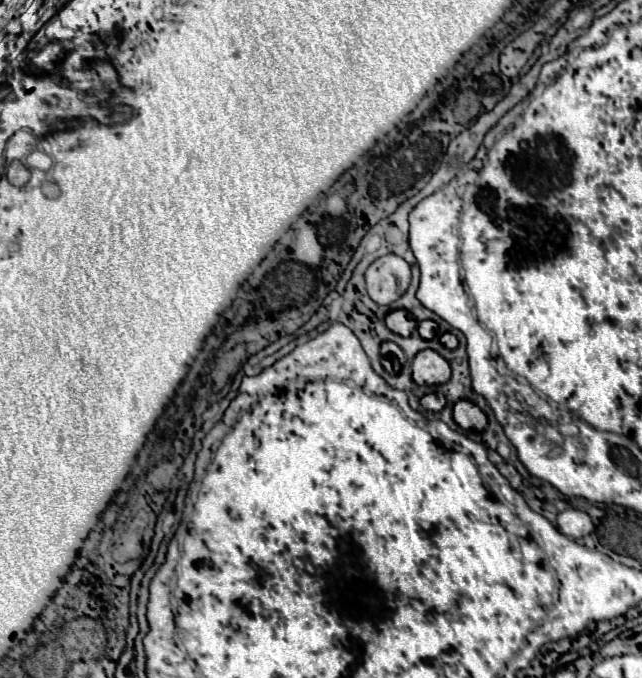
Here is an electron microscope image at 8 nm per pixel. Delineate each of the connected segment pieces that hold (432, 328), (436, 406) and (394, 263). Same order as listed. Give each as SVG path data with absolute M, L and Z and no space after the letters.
M425 320L425 322L421 322L417 330L419 330L419 334L421 334L425 340L433 340L433 338L437 338L437 332L439 332L439 328L437 328L437 324L435 324L433 320Z
M435 392L435 394L425 394L425 396L421 398L421 406L423 406L425 410L429 410L429 412L441 412L443 406L445 406L445 396L439 394L439 392Z
M387 254L377 258L365 272L367 294L373 302L385 306L399 300L411 284L411 268L403 258Z

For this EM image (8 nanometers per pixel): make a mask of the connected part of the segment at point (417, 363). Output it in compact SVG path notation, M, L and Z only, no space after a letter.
M421 350L421 354L417 354L417 358L413 360L413 380L417 384L435 386L445 384L449 378L451 378L449 362L437 352Z

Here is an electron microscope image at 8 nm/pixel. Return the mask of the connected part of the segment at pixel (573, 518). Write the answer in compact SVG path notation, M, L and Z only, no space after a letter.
M573 508L563 510L557 516L557 526L569 538L583 538L583 536L587 536L587 534L591 534L595 530L591 518L585 512L573 510Z

